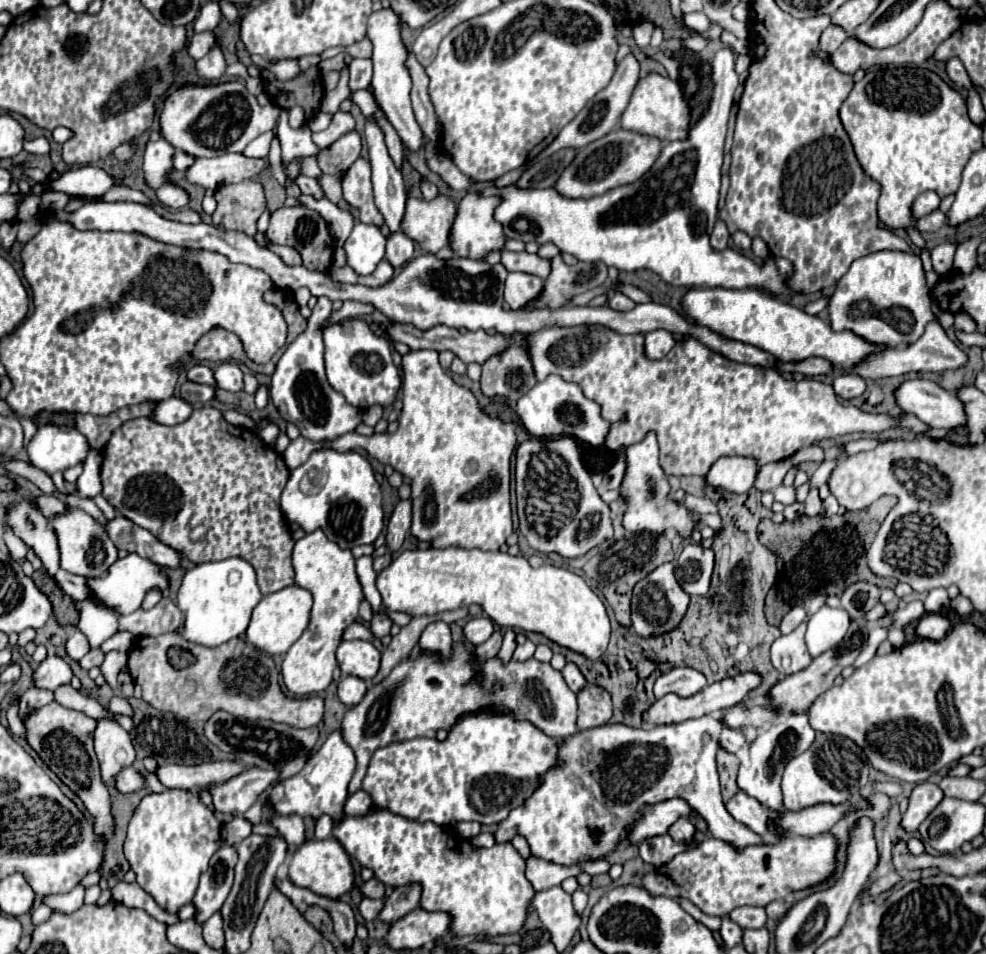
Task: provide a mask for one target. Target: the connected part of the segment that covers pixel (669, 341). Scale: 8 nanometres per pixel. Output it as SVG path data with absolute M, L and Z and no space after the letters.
M653 330L653 332L645 334L643 348L645 348L647 358L651 358L651 360L663 358L673 346L675 346L675 338L667 330Z

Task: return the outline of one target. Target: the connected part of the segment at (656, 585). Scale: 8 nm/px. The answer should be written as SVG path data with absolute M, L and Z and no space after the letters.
M665 562L657 570L653 570L645 580L641 580L631 598L631 618L633 618L633 632L639 634L641 638L651 638L659 634L667 634L679 626L683 620L683 614L687 612L689 606L689 594L683 592L679 582L675 580L673 574L673 564Z

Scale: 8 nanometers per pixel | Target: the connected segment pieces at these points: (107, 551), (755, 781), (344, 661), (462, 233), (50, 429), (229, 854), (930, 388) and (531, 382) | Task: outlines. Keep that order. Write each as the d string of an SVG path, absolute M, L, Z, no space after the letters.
M69 508L67 514L61 514L51 520L51 528L55 530L59 542L59 562L69 574L79 574L85 578L103 578L103 574L107 574L107 566L111 566L115 558L119 558L119 552L103 530L103 526L83 510Z
M787 714L781 720L777 720L773 726L769 726L765 732L761 732L751 744L749 744L749 754L747 760L739 766L739 778L737 784L739 788L757 798L761 804L767 808L773 808L777 812L783 812L783 802L781 802L781 774L787 764L787 760L799 756L805 752L815 740L815 730L809 726L809 720L805 714Z
M345 640L337 648L337 662L343 674L351 674L365 682L371 682L379 670L381 654L367 640Z
M469 190L461 202L457 204L457 214L451 226L451 238L449 238L449 248L453 254L461 258L471 258L471 260L485 260L489 252L501 252L505 248L505 234L503 226L493 218L495 208L499 206L501 198L499 196L483 196L475 190Z
M39 426L27 444L29 462L39 470L53 476L85 460L89 444L77 428L69 426Z
M223 844L219 850L213 854L209 862L209 870L201 876L199 890L193 898L193 904L197 908L195 920L203 924L211 914L221 910L231 884L233 884L233 868L237 862L237 850L235 846Z
M905 380L895 398L903 412L915 414L931 428L953 430L967 424L963 402L931 380Z
M513 334L511 346L501 356L493 356L483 364L481 390L485 396L517 400L537 384L523 338L523 334Z

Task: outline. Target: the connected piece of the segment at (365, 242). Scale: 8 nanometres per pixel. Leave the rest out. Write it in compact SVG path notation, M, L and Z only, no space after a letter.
M355 224L343 244L347 266L357 274L371 274L385 256L385 236L373 224Z

